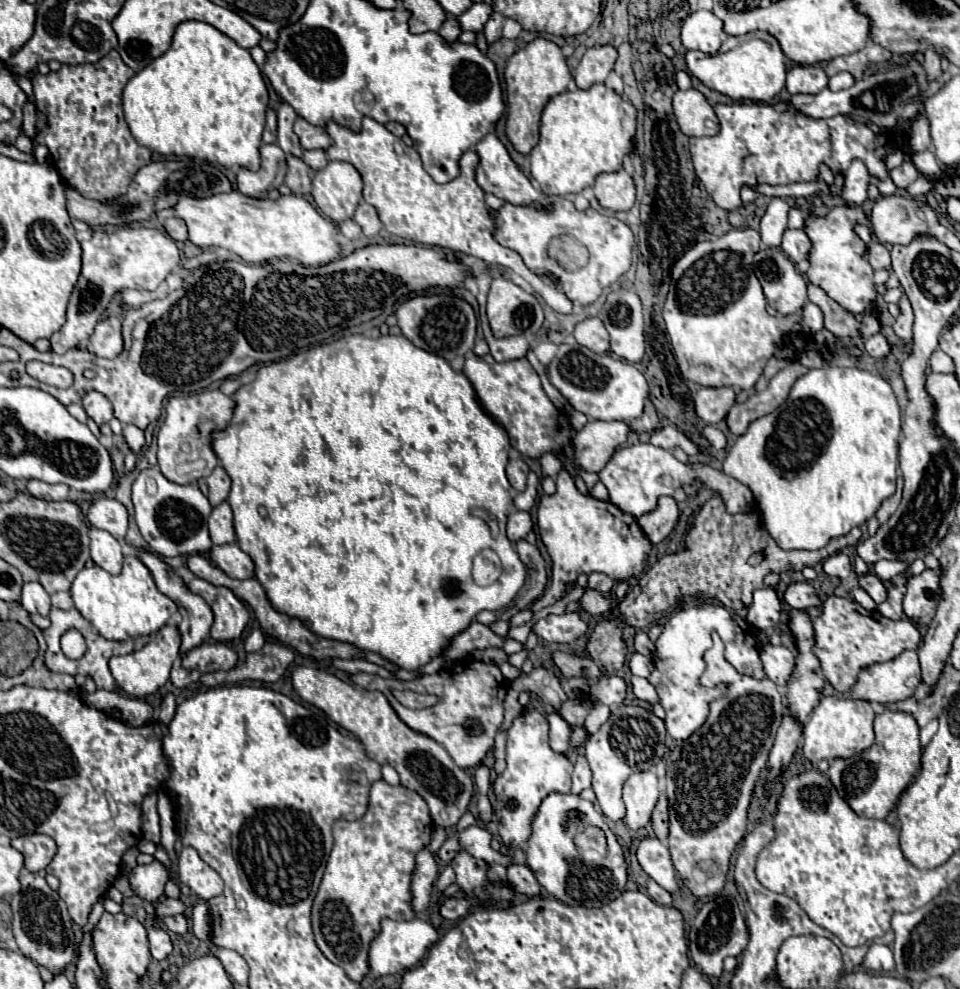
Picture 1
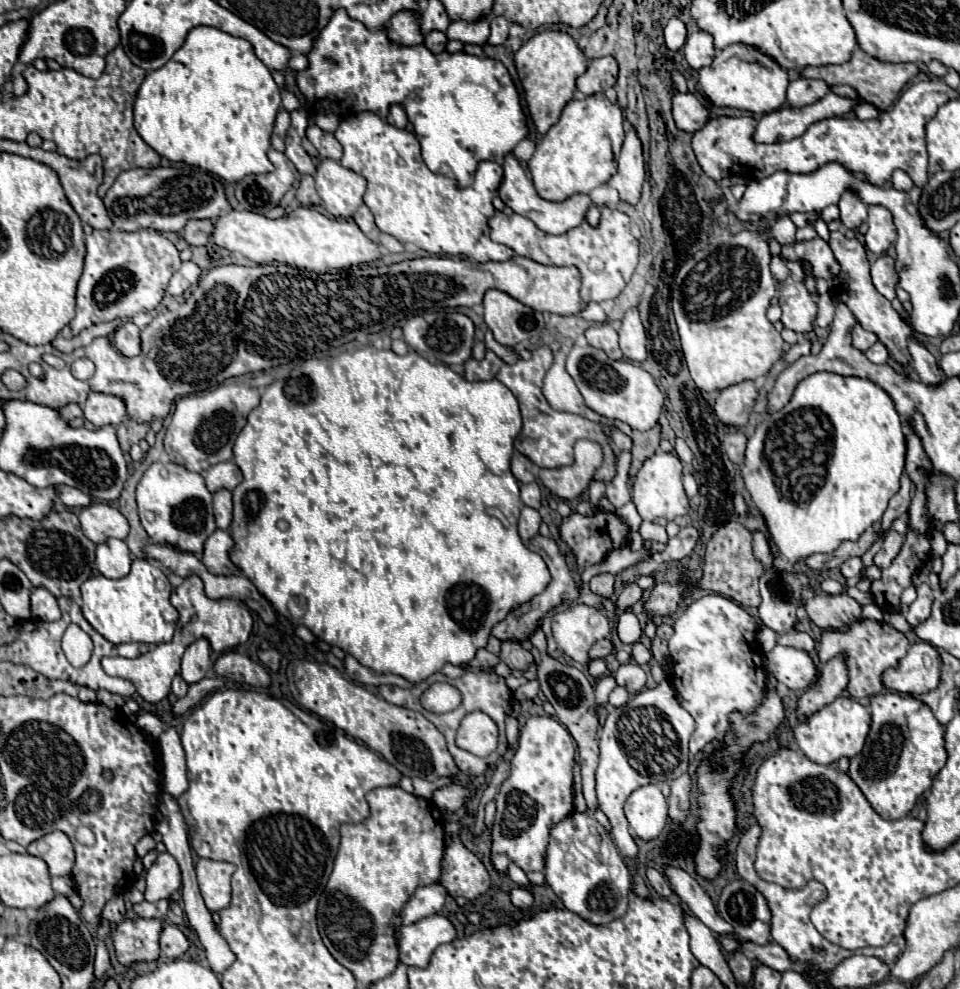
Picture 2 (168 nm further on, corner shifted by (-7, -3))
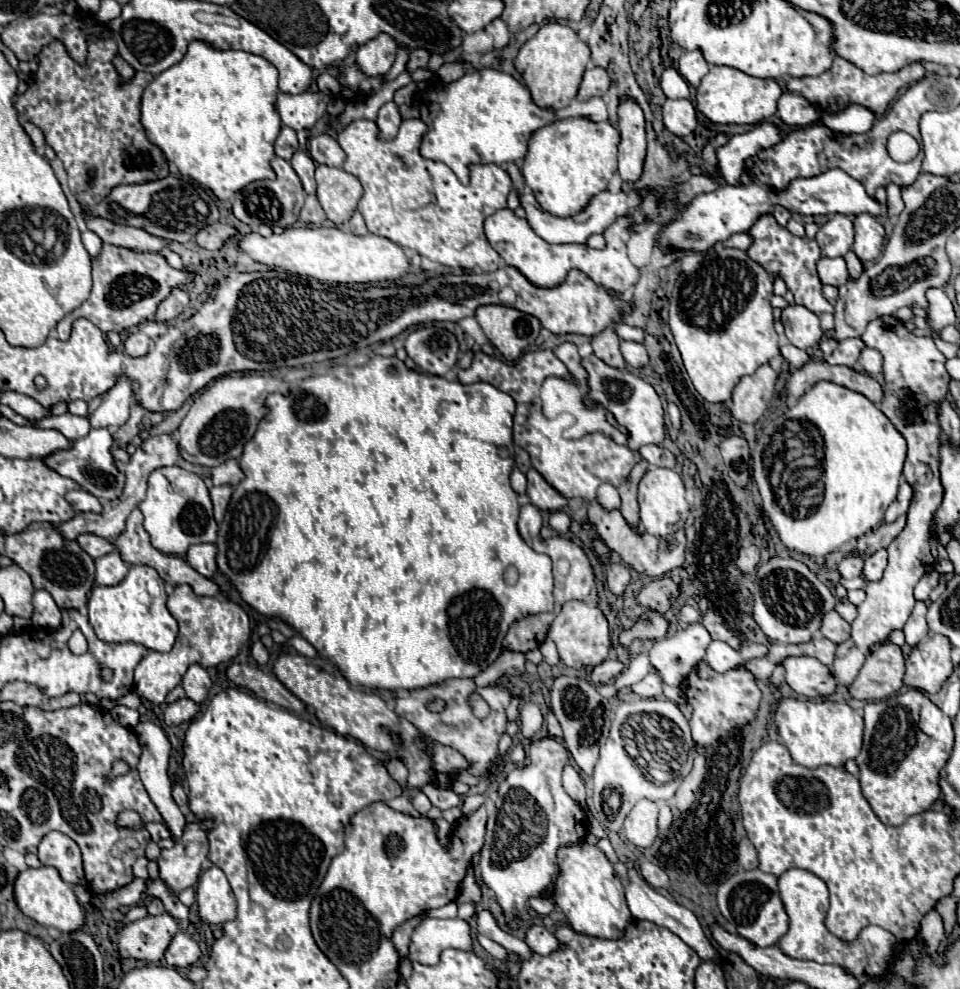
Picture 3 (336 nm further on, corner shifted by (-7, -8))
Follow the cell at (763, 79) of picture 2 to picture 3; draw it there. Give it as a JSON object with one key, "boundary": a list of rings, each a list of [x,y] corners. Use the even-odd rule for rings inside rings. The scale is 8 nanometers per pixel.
{"boundary":[[[717,67],[703,77],[697,87],[697,109],[713,123],[721,125],[757,125],[777,111],[777,99],[781,97],[781,87],[773,79],[751,77],[733,67]]]}

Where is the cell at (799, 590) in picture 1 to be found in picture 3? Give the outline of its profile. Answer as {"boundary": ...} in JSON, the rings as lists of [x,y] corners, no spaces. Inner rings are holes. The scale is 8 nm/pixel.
{"boundary":[[[829,611],[829,615],[825,615],[823,625],[821,625],[821,633],[833,641],[835,645],[845,643],[851,635],[851,625],[837,613],[837,611]]]}

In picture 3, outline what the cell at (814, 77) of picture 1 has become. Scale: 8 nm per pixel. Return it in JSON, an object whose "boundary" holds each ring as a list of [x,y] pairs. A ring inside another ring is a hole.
{"boundary":[[[783,93],[777,101],[777,115],[789,127],[805,127],[819,121],[821,111],[813,107],[805,97]]]}

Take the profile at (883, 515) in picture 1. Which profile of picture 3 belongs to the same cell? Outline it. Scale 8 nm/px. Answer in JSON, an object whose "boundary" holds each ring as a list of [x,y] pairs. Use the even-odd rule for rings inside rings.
{"boundary":[[[903,479],[901,485],[899,485],[899,493],[897,493],[895,501],[889,505],[889,509],[887,509],[887,513],[885,513],[885,521],[891,523],[891,521],[895,521],[899,515],[905,515],[907,509],[909,509],[909,505],[911,505],[911,497],[913,497],[913,489],[911,489],[911,485]]]}

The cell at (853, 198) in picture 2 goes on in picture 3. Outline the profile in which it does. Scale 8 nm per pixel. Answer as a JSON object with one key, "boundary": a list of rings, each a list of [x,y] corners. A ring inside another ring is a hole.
{"boundary":[[[831,215],[819,229],[817,243],[825,257],[843,257],[853,245],[853,223],[845,215]]]}

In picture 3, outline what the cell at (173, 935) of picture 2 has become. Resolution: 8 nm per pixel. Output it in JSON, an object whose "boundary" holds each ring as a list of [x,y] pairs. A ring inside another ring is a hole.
{"boundary":[[[177,931],[171,945],[167,947],[165,951],[165,961],[167,965],[171,967],[181,967],[181,969],[187,969],[191,967],[193,963],[197,963],[201,957],[201,949],[199,945],[183,931]]]}

